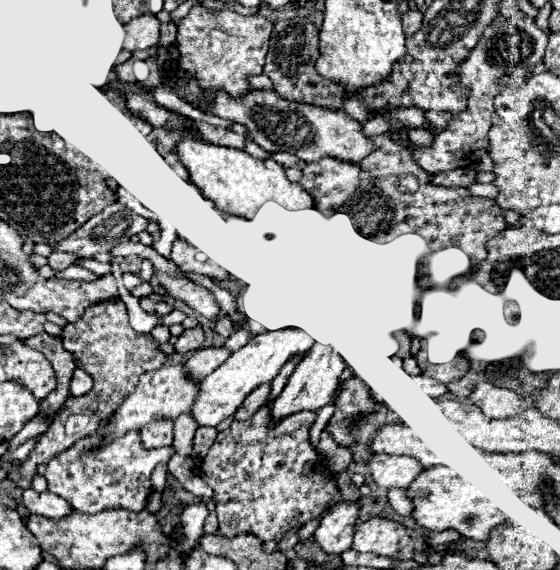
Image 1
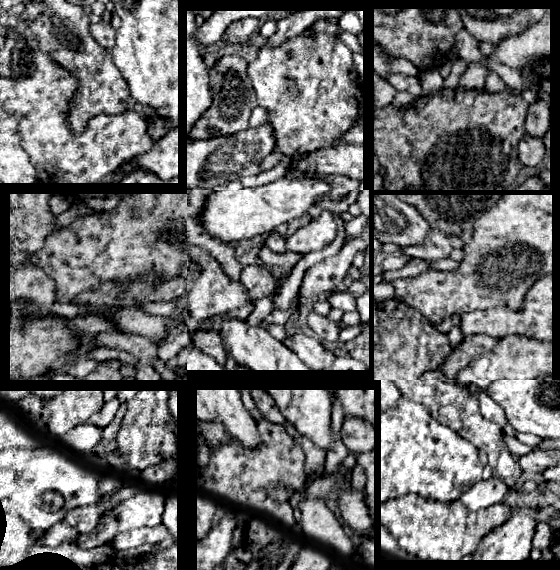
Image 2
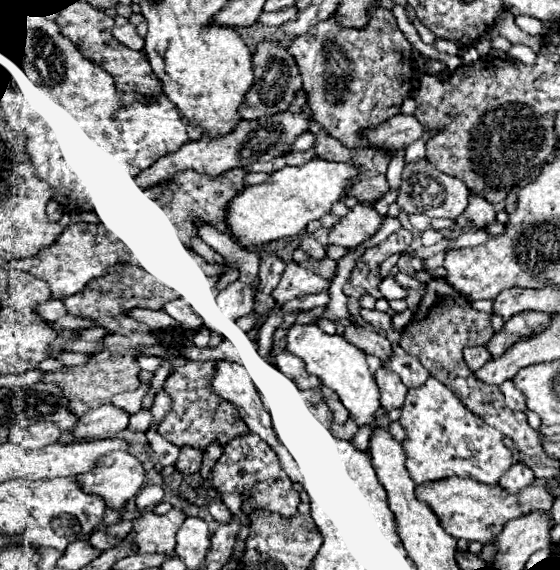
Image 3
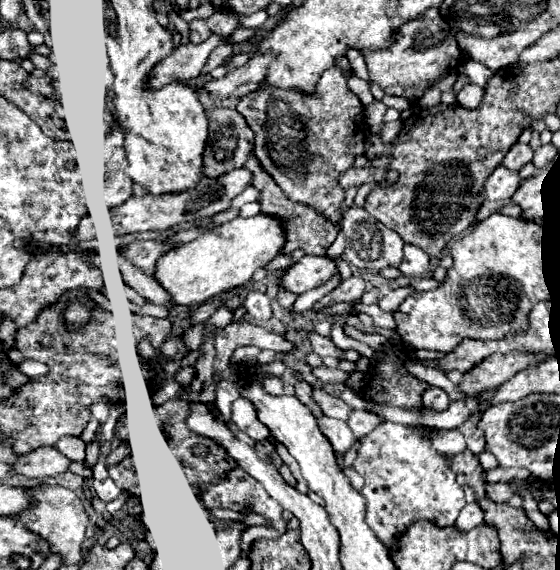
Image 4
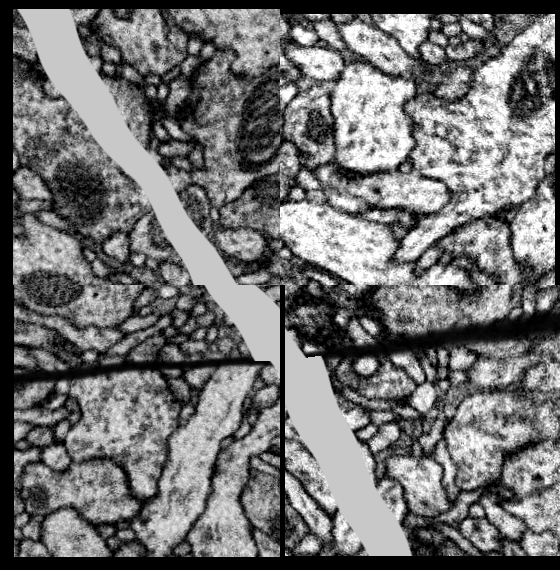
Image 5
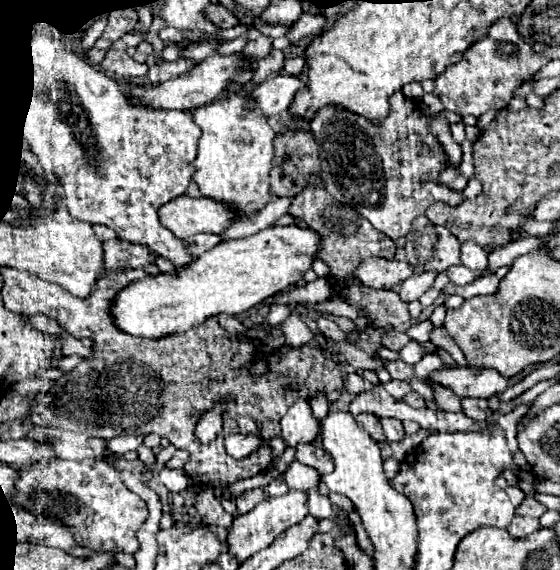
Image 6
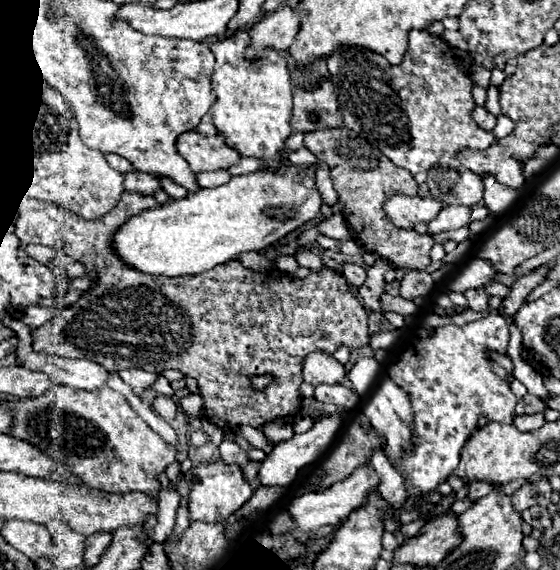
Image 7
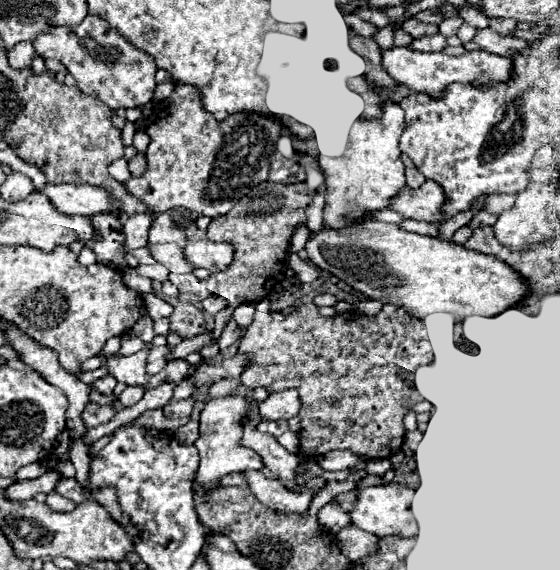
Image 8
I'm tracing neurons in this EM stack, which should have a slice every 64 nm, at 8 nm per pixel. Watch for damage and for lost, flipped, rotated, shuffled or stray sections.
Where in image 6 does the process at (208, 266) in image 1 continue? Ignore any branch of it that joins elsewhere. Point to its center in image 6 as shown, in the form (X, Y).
(376, 274)

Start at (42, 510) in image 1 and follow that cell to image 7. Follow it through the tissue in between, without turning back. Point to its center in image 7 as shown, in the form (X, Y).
(530, 422)

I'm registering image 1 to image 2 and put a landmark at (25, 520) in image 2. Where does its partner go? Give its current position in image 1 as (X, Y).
(500, 532)

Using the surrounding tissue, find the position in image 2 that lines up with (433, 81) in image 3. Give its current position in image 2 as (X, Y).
(392, 108)

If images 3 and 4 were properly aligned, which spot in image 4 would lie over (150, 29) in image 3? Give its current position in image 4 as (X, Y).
(114, 72)

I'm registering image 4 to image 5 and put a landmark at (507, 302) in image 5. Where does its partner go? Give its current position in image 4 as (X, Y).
(25, 347)

